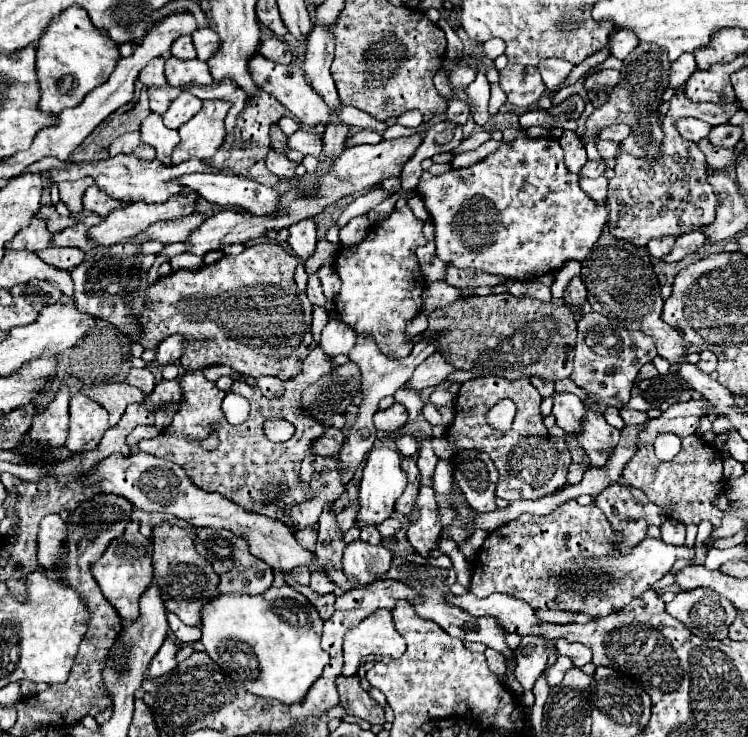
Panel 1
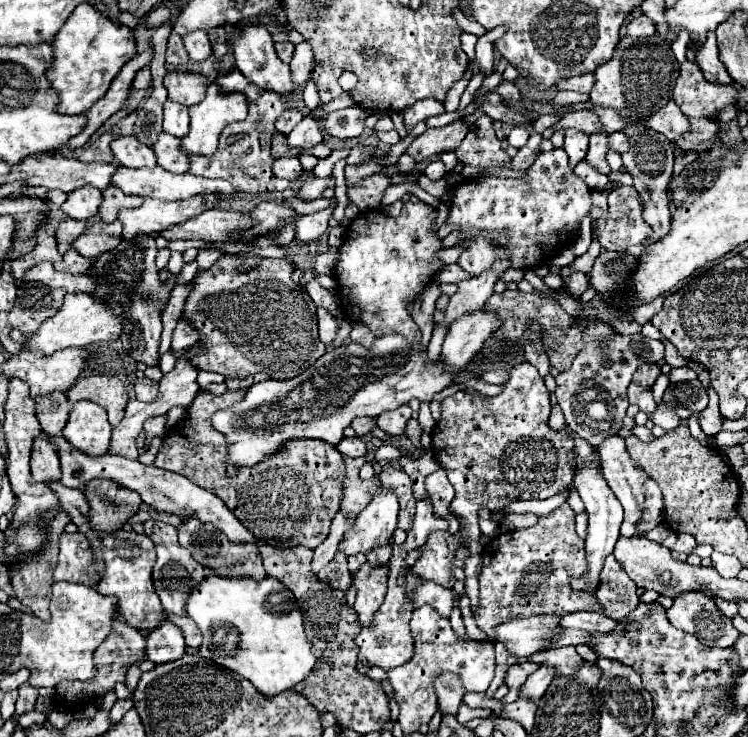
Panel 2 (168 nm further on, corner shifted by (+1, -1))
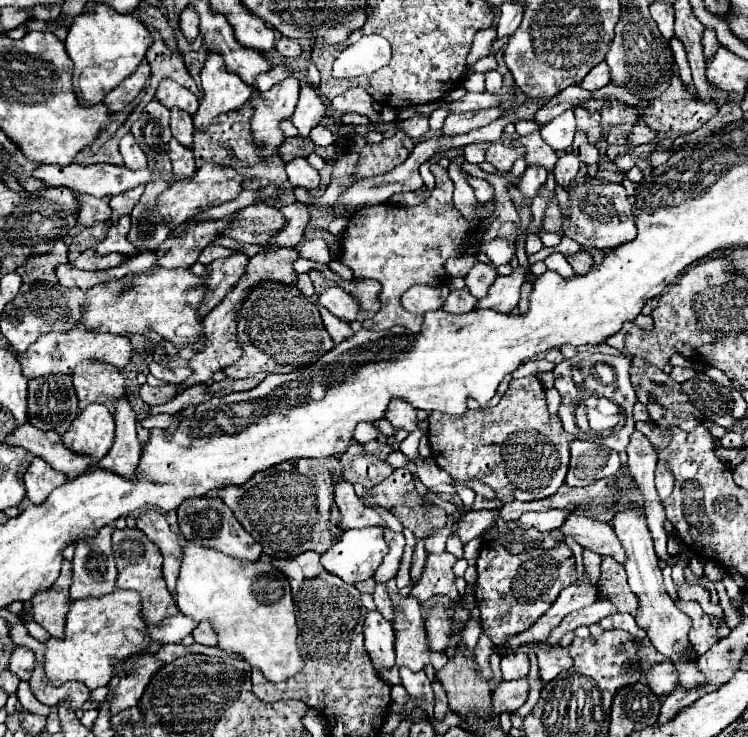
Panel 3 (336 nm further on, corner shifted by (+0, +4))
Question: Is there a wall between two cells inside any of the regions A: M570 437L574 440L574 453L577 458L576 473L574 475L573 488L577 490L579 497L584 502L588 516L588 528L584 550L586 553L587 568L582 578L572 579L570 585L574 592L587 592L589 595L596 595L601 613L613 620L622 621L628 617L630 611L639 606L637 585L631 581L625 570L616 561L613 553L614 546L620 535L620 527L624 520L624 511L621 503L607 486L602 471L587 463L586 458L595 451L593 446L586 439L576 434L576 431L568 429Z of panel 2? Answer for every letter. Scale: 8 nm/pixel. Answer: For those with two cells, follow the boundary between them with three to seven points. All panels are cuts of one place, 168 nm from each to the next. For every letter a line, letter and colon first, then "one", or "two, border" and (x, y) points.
A: two, border (611, 555), (604, 560), (600, 569), (595, 593)

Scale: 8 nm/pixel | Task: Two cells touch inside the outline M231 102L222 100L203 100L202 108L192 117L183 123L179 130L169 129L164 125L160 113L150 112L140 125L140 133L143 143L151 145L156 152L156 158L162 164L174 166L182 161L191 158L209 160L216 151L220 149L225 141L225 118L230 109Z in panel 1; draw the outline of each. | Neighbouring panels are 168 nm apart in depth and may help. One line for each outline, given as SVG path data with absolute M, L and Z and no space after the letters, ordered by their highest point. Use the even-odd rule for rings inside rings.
M203 100L202 108L179 128L180 142L171 155L174 164L191 158L209 160L225 141L225 118L231 102Z
M150 112L142 121L139 131L143 143L151 145L155 150L155 159L171 166L173 149L180 142L179 130L169 129L164 125L160 113Z

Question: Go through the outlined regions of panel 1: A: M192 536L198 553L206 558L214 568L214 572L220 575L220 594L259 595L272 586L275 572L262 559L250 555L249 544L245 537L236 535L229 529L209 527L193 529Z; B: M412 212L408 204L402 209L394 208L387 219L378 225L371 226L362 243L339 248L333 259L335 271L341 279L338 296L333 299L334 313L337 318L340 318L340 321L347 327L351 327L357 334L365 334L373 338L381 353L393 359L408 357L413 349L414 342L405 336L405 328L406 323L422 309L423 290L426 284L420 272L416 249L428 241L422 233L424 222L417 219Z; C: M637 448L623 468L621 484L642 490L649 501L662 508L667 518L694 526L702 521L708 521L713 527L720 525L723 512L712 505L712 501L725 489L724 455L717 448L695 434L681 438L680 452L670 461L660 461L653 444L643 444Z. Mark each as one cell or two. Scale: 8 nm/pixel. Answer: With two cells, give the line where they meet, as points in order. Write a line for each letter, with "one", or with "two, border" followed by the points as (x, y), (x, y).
A: one
B: one
C: one

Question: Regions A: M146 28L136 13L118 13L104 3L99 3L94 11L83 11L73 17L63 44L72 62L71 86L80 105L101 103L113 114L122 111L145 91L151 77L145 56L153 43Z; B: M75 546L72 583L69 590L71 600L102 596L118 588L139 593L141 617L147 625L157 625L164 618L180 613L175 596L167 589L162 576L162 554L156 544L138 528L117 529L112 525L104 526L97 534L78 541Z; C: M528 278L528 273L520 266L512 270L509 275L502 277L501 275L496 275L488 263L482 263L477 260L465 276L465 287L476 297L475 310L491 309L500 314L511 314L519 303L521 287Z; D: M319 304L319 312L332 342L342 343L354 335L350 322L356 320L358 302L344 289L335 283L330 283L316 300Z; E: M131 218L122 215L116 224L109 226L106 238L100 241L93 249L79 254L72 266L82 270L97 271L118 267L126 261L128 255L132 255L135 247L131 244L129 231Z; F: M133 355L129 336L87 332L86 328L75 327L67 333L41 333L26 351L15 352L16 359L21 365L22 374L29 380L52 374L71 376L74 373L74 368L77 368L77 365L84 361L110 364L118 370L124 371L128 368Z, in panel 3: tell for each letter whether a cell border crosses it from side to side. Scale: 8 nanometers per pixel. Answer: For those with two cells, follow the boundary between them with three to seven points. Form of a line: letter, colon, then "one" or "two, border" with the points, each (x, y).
A: two, border (144, 60), (112, 88), (102, 98), (101, 102)
B: two, border (113, 527), (110, 541), (115, 560), (116, 577), (114, 584), (116, 587)
C: two, border (496, 275), (488, 286), (487, 292), (476, 299)
D: two, border (320, 307), (327, 308), (348, 323)
E: two, border (93, 248), (100, 255), (109, 252), (119, 252), (127, 256)
F: one

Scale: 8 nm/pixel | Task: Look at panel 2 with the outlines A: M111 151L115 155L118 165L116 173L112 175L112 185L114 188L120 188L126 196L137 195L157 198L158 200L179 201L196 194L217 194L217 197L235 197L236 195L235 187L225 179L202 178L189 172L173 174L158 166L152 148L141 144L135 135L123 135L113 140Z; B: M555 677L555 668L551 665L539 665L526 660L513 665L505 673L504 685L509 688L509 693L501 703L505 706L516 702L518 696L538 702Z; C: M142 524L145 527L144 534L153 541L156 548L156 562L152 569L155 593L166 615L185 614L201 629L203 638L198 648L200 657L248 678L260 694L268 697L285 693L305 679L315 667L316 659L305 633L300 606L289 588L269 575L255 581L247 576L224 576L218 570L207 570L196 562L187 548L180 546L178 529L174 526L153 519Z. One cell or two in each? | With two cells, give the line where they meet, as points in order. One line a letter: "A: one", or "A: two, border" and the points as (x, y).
A: two, border (118, 165), (131, 168), (152, 167), (156, 165)
B: two, border (540, 665), (524, 680), (519, 688), (519, 695)
C: two, border (207, 570), (188, 593), (184, 601), (184, 613)

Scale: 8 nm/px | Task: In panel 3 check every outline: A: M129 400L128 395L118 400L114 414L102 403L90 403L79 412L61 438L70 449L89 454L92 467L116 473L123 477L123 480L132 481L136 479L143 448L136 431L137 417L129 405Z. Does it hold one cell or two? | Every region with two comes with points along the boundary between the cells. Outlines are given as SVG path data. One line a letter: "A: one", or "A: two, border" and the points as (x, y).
A: two, border (113, 414), (114, 437), (112, 444), (95, 466)

